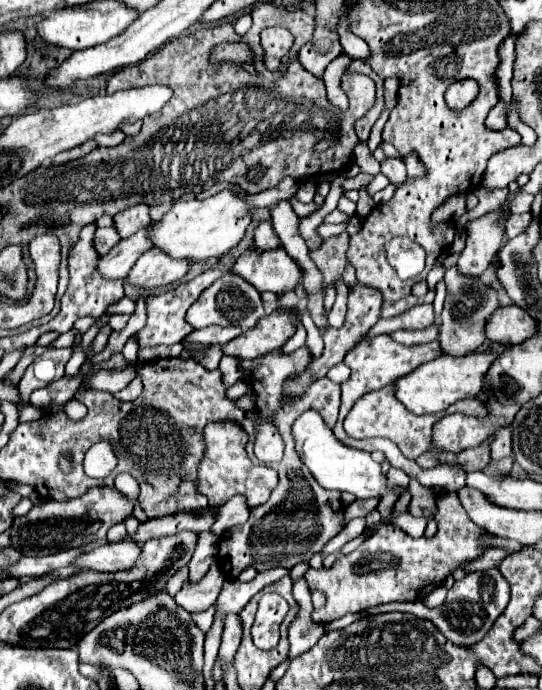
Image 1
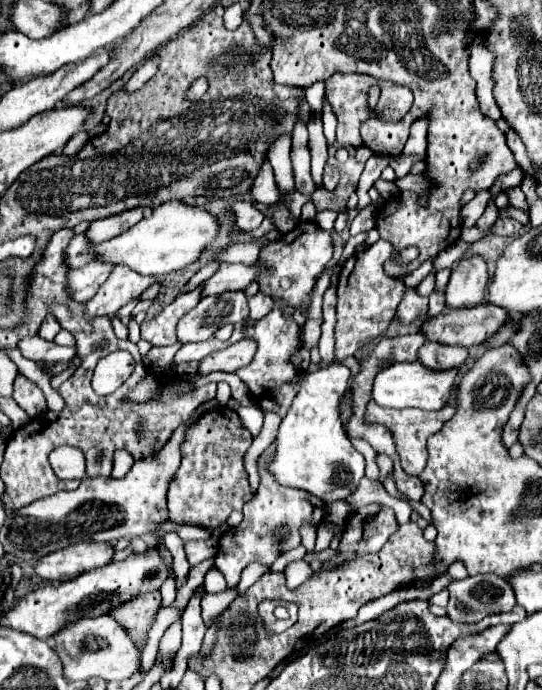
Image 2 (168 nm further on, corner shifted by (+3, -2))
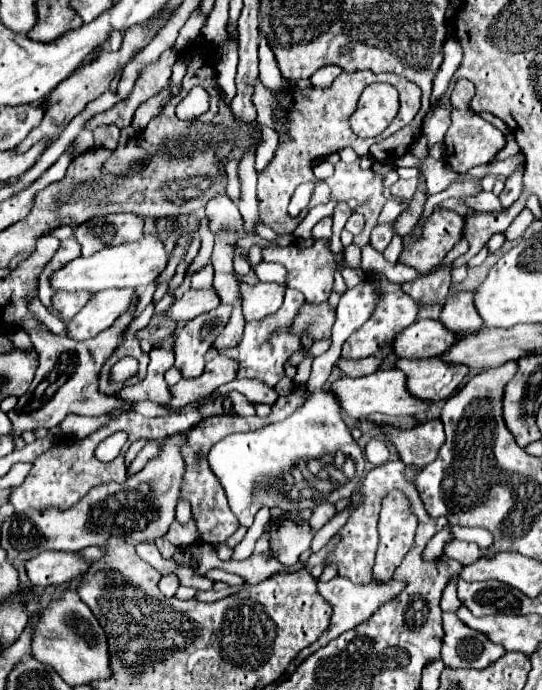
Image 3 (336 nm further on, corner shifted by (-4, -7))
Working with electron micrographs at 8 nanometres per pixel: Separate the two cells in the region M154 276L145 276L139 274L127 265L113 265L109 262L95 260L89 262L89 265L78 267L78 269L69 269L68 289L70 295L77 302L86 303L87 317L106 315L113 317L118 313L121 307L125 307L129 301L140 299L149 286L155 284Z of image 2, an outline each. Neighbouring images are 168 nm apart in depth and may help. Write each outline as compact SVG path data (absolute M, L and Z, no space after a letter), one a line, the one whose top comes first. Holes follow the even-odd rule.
M95 260L78 269L69 269L68 289L72 298L84 303L93 298L113 272L113 267L112 263Z
M114 265L113 272L101 284L97 294L86 302L87 317L113 317L129 301L139 300L155 281L154 276L139 274L127 265Z

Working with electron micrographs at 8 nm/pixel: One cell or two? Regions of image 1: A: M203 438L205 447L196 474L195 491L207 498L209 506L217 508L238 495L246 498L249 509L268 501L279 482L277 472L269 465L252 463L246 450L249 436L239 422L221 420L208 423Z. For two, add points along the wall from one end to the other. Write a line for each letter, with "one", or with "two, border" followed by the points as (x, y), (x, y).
A: one

